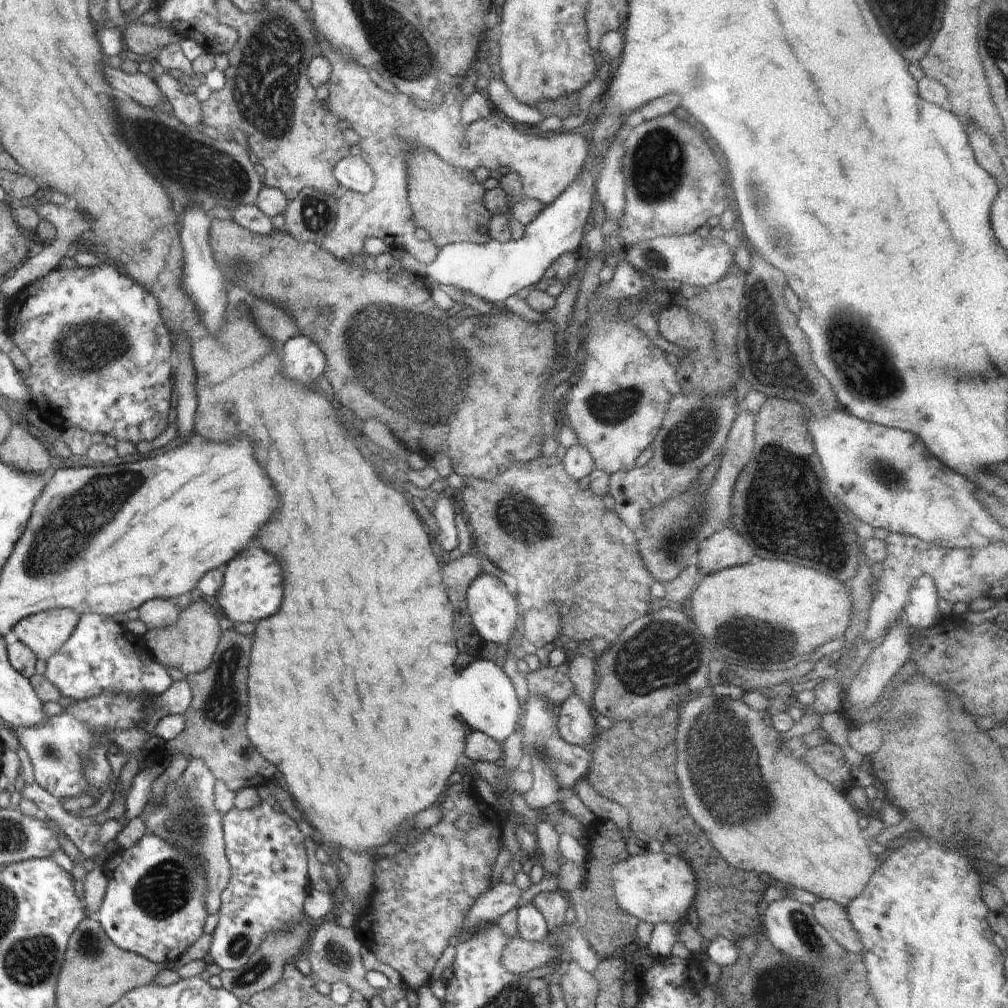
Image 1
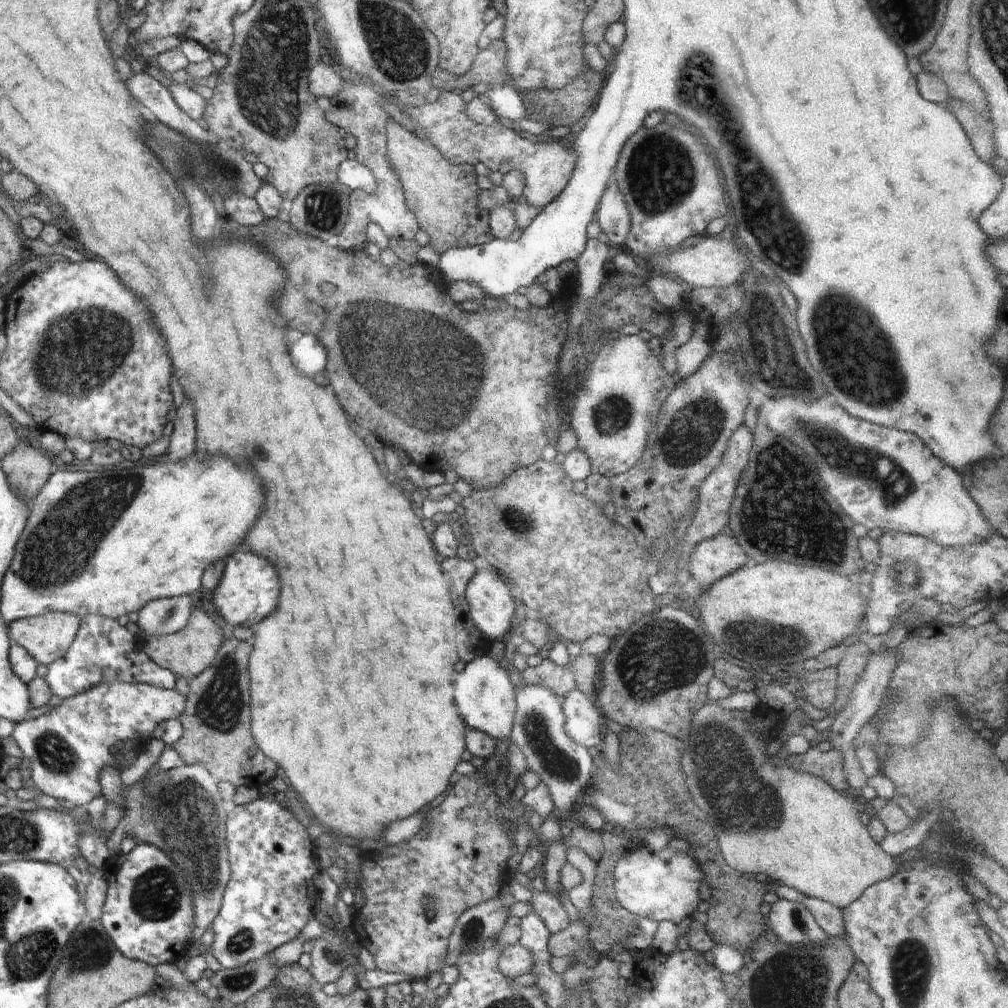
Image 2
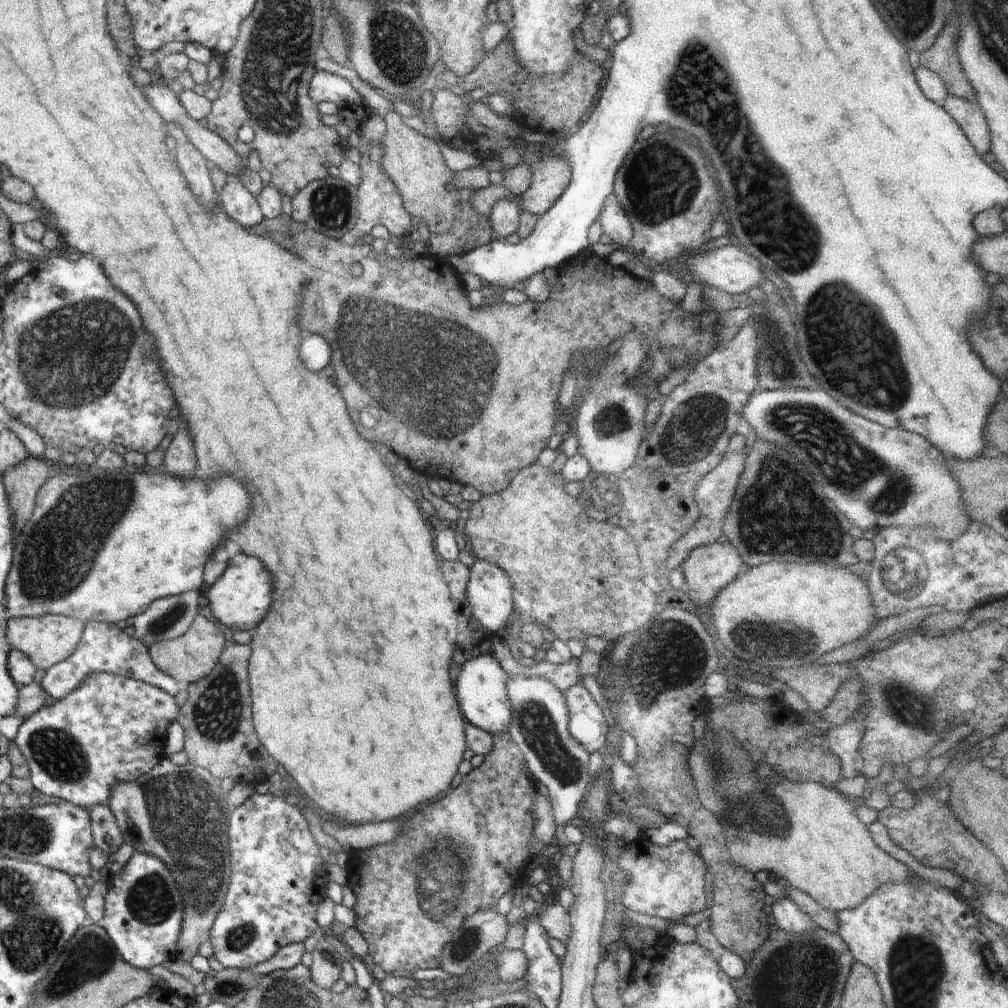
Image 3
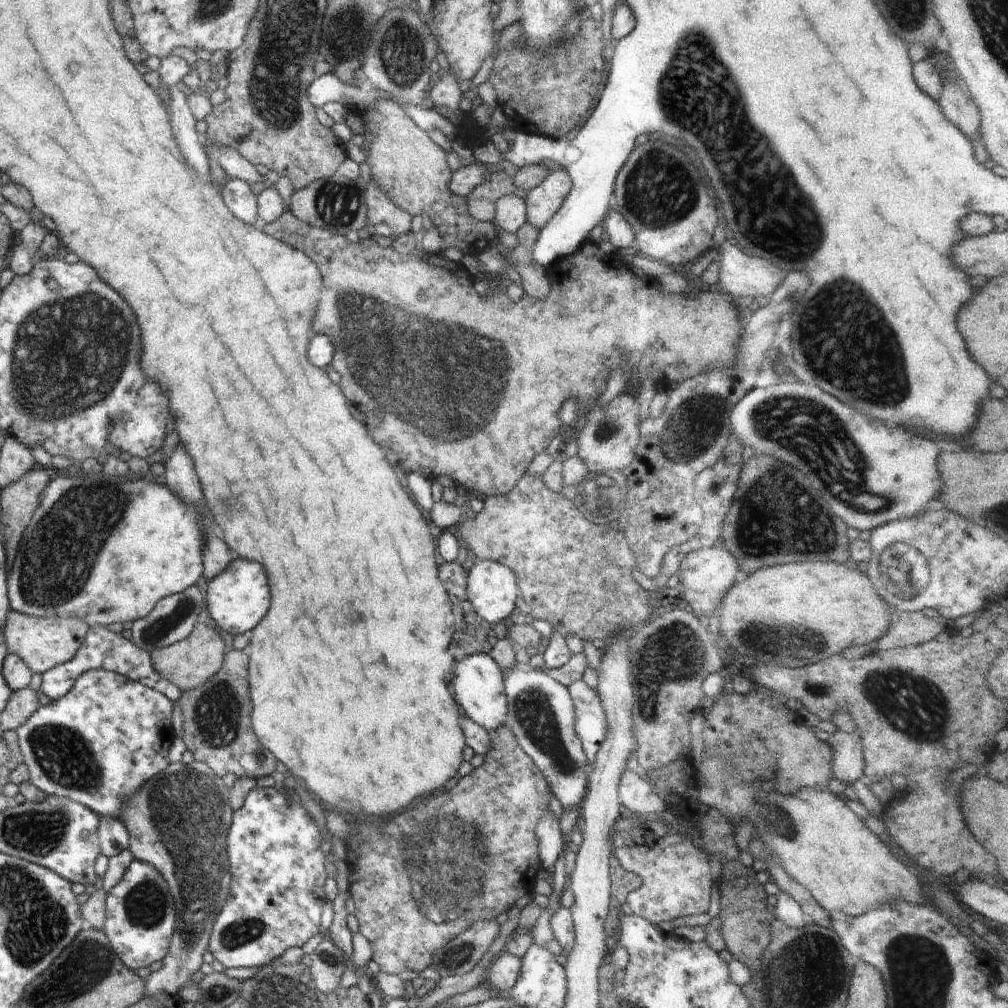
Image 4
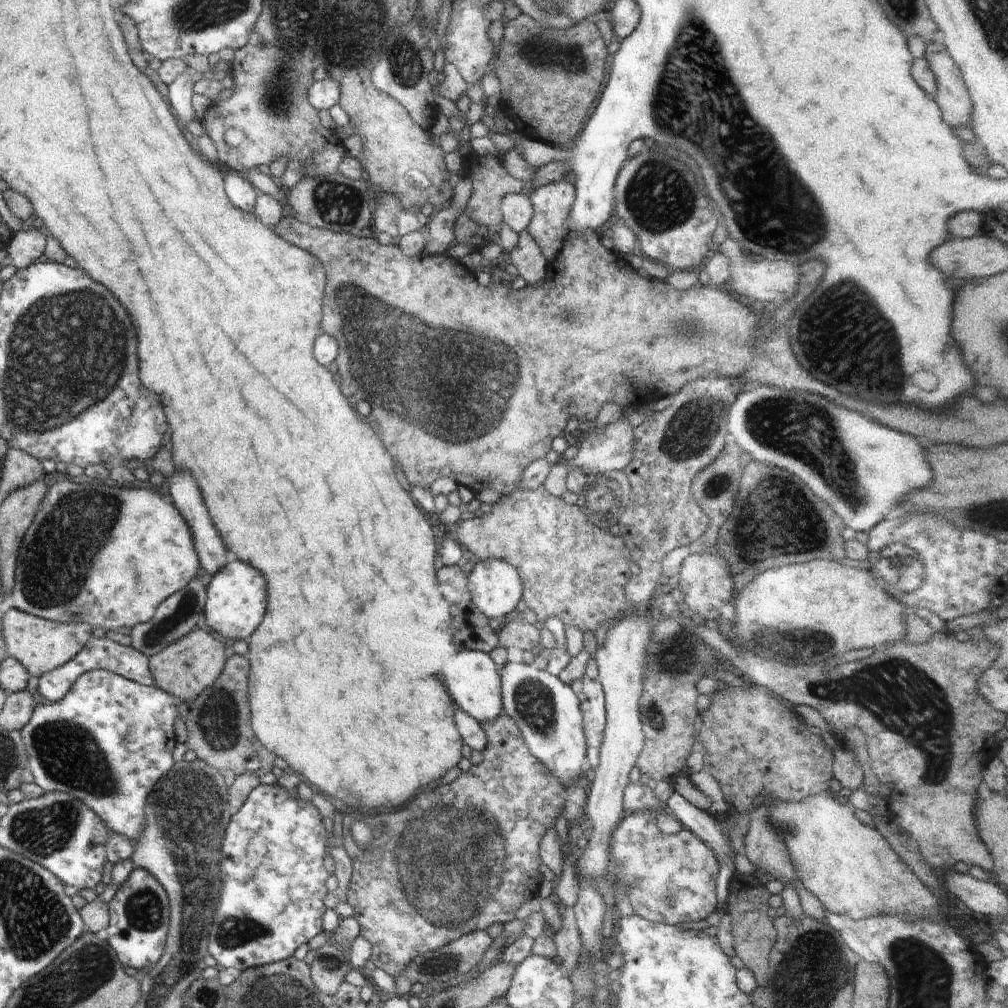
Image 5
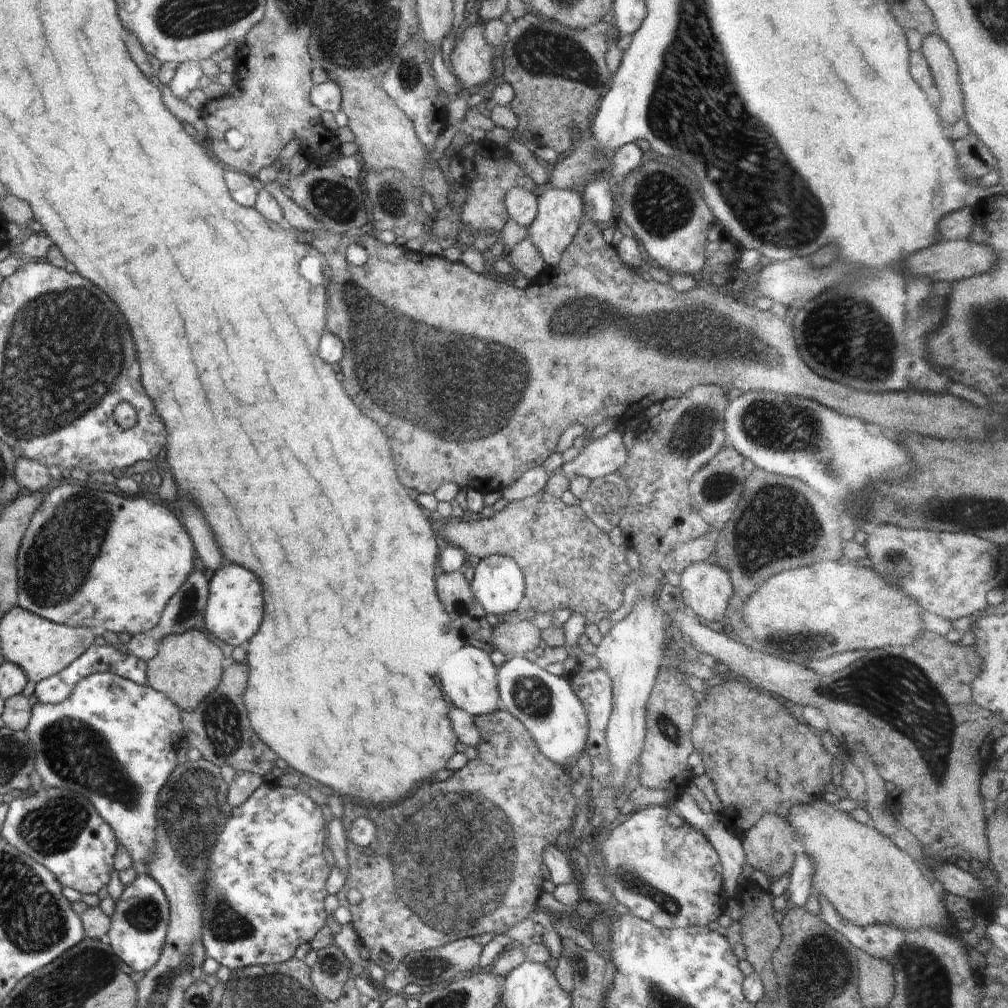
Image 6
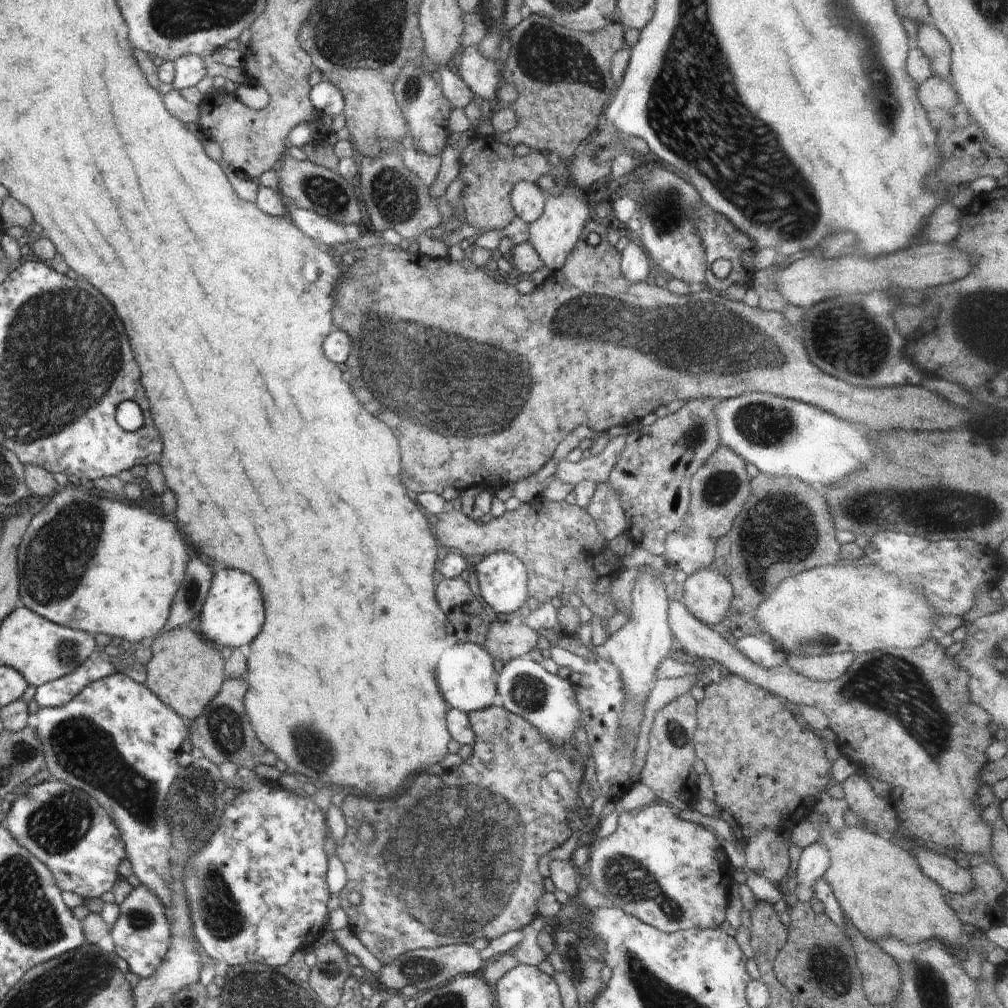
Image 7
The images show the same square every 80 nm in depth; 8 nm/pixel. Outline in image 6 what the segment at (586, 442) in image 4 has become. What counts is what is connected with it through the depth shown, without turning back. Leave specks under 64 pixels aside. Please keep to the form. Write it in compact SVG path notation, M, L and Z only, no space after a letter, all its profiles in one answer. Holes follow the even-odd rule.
M608 433L600 440L590 440L580 450L580 454L568 463L563 463L560 471L571 481L574 477L584 477L589 481L602 478L606 474L618 472L628 456L623 434Z

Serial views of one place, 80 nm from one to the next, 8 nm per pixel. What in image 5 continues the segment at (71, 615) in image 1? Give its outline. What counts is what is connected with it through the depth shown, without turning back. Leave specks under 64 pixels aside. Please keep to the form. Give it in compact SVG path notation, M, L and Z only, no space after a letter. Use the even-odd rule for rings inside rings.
M8 605L4 612L3 638L8 657L18 659L30 676L40 678L47 672L61 667L73 659L78 652L84 650L92 636L92 628L88 623L59 623Z

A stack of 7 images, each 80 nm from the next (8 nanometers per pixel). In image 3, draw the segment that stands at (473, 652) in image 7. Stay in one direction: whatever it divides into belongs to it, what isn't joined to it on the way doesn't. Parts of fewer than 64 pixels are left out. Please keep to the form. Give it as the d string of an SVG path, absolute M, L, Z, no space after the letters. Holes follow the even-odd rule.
M492 654L480 655L468 659L461 665L454 686L459 707L466 723L485 730L492 736L507 730L512 719L511 702L507 695L507 680L509 675L500 667Z

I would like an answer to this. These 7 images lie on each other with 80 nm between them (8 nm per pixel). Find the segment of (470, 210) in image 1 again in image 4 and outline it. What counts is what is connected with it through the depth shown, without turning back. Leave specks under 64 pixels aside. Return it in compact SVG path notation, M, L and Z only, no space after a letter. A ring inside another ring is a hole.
M386 95L361 110L350 104L346 108L353 124L362 122L359 127L364 129L365 161L369 164L371 178L411 217L422 212L428 214L442 235L438 253L442 254L449 246L456 246L464 255L479 255L500 241L496 224L472 218L468 212L467 196L458 196L450 190L453 171L446 163L446 152L402 111L398 103Z

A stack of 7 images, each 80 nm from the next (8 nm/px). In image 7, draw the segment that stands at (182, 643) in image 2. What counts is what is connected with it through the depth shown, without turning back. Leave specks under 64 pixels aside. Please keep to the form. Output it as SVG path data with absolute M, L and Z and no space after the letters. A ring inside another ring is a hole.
M190 627L168 628L166 632L161 632L158 638L154 638L150 645L151 657L147 664L146 688L151 689L157 694L178 716L188 720L188 722L197 719L205 708L212 702L214 696L218 694L221 687L224 686L224 674L222 674L222 656L218 650L210 648L196 631L192 632Z

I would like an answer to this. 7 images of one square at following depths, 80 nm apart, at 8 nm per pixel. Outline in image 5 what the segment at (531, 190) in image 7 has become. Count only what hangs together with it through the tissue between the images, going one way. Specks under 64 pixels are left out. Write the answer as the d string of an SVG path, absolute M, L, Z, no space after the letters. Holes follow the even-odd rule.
M527 191L506 193L501 198L503 222L514 231L521 233L526 230L533 217L533 204Z

